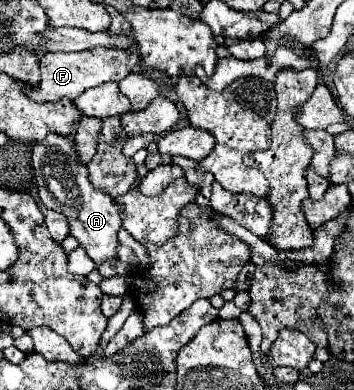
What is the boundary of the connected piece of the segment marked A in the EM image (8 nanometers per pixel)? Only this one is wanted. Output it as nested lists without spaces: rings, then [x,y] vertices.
[[[49,134],[41,144],[33,144],[33,168],[39,188],[39,198],[45,208],[61,212],[71,224],[71,236],[79,240],[95,264],[113,262],[117,256],[117,232],[121,228],[121,206],[99,188],[89,184],[89,170],[77,160],[77,150],[71,136]]]

